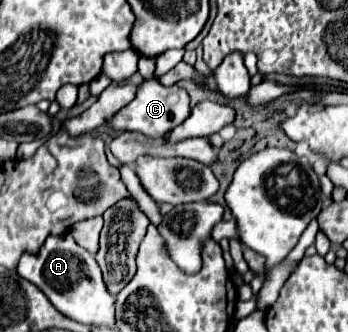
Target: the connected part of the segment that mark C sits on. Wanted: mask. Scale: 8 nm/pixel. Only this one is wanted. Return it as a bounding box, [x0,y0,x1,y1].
[105,78,191,138]

